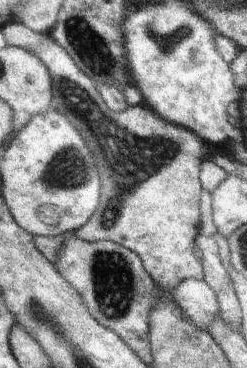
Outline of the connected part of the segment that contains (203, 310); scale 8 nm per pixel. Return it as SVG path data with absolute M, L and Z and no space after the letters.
M188 278L175 288L174 301L182 313L196 323L198 329L209 331L210 323L219 313L219 302L214 290L202 279Z

